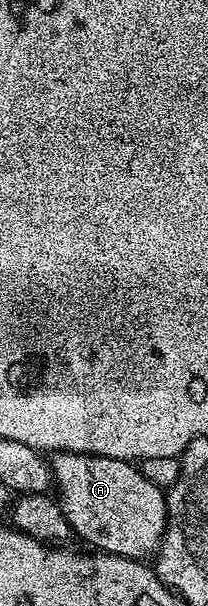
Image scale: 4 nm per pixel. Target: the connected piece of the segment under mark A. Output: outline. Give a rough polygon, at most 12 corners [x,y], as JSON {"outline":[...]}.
{"outline":[[65,451],[48,464],[77,540],[146,559],[166,495],[137,464]]}

